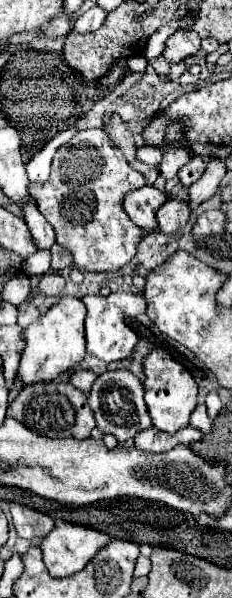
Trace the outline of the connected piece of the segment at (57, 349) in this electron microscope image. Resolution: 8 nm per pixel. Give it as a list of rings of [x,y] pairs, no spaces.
[[[60,297],[38,321],[34,321],[26,331],[26,349],[22,351],[22,361],[18,367],[18,377],[24,385],[32,385],[38,381],[50,381],[58,377],[62,371],[74,367],[86,355],[86,337],[84,337],[84,321],[86,321],[86,305],[78,297]]]

